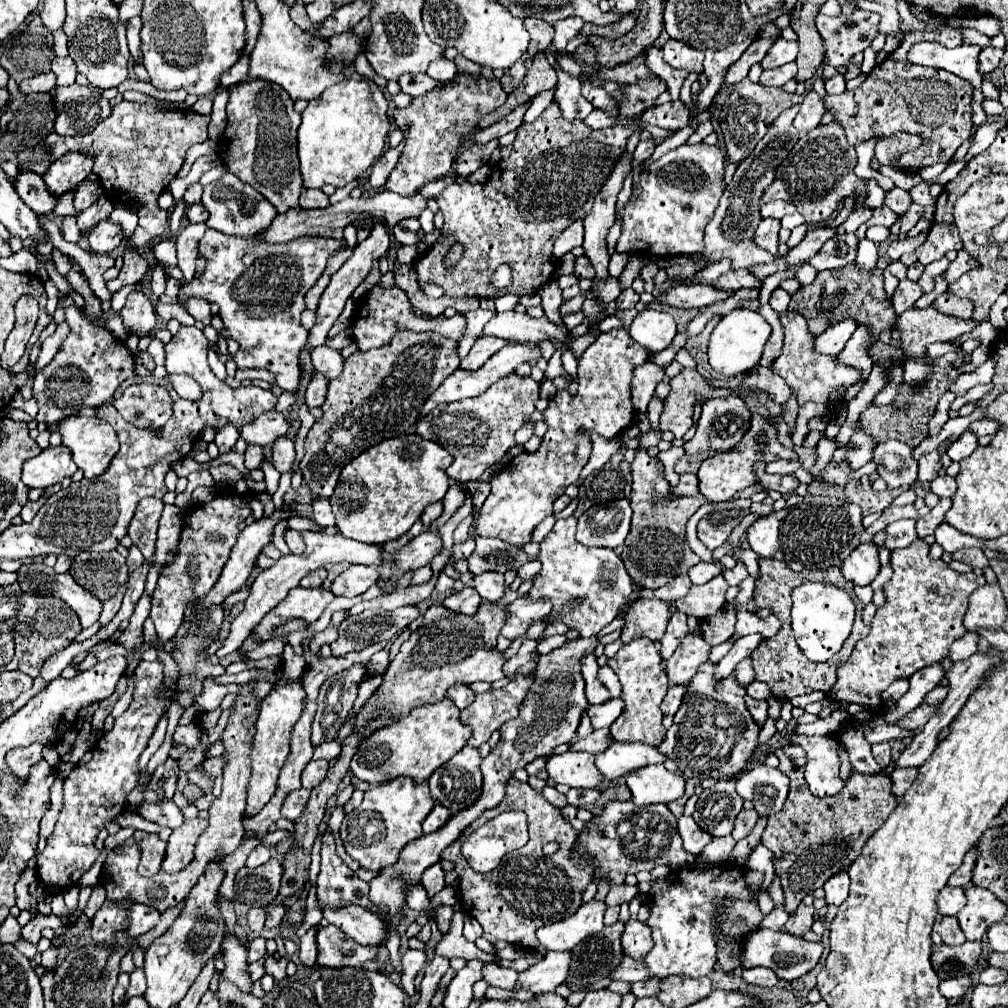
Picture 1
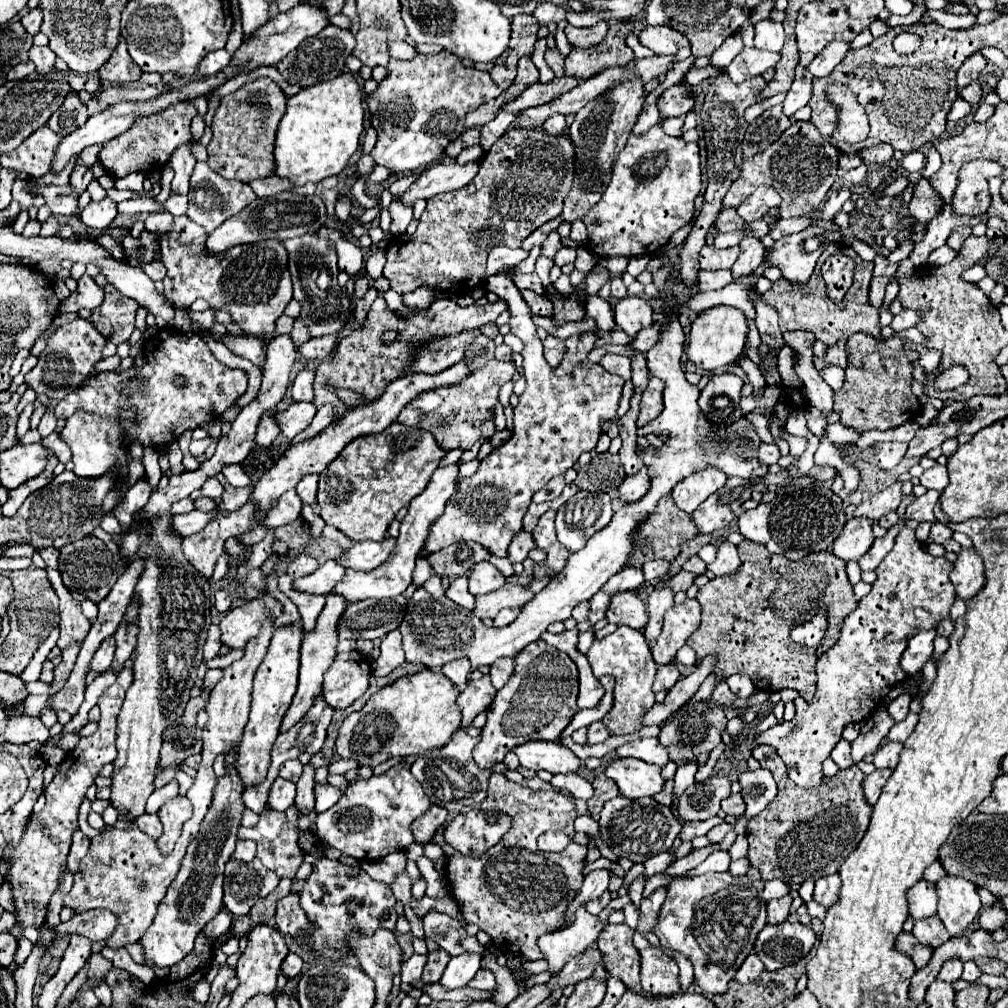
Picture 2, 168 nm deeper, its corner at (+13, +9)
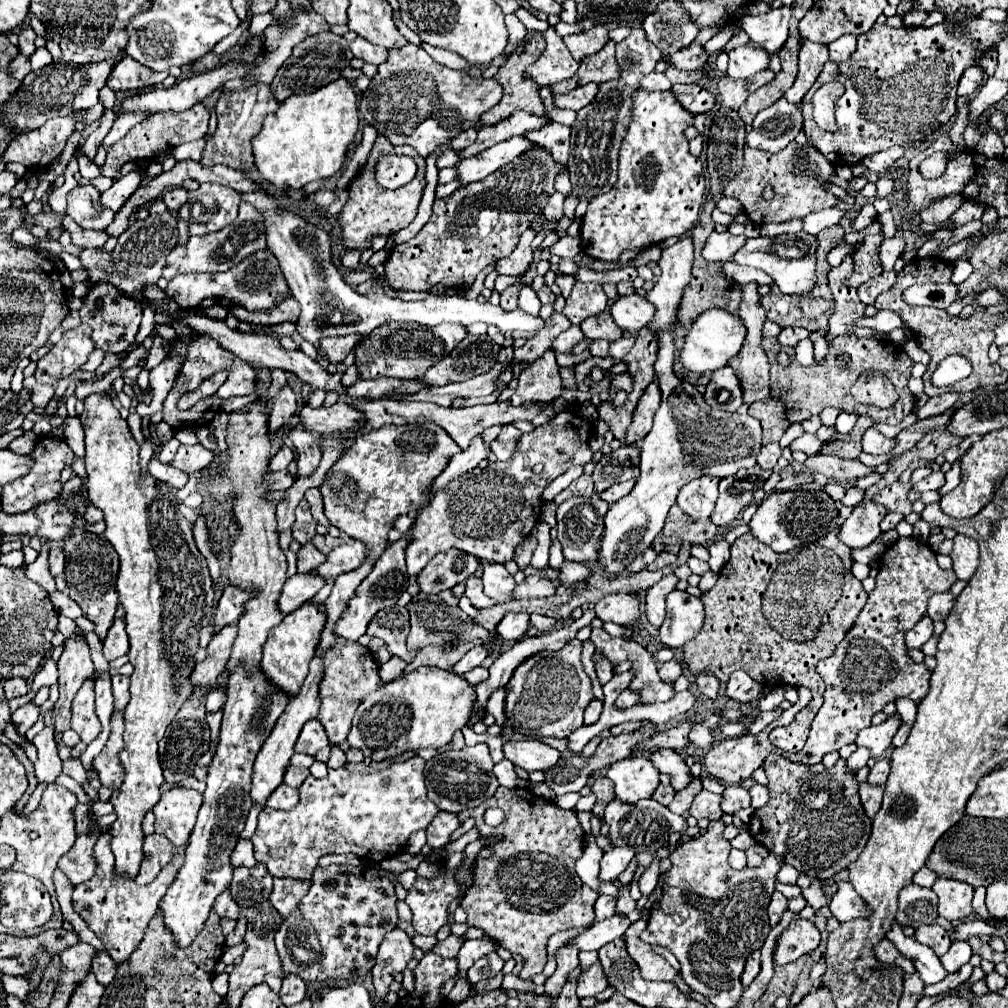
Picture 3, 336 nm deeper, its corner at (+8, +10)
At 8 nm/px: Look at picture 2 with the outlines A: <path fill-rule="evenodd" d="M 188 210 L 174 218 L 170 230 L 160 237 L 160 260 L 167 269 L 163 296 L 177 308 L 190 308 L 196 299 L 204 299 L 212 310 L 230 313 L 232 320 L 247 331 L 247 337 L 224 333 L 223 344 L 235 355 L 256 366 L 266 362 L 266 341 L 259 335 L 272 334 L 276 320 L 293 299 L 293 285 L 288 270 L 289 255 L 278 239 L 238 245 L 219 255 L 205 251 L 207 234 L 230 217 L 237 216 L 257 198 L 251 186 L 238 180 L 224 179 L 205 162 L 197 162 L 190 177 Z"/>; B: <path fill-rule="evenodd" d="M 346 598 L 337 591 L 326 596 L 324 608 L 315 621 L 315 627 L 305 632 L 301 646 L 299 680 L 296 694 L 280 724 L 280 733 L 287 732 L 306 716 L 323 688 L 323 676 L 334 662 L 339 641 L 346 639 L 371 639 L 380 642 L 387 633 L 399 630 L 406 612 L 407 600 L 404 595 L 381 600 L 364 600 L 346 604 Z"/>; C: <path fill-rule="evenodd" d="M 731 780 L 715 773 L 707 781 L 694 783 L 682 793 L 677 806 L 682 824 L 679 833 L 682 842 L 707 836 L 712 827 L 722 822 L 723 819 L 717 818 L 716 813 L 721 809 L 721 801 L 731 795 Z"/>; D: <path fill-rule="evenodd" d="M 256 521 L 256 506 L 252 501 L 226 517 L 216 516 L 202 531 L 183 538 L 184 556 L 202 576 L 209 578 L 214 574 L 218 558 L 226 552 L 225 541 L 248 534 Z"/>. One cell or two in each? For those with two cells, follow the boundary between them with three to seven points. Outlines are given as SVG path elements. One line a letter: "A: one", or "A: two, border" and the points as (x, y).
A: two, border (186, 214), (197, 223), (206, 234)
B: two, border (347, 605), (337, 623), (337, 636), (340, 640)
C: two, border (715, 817), (695, 821), (681, 820)
D: one

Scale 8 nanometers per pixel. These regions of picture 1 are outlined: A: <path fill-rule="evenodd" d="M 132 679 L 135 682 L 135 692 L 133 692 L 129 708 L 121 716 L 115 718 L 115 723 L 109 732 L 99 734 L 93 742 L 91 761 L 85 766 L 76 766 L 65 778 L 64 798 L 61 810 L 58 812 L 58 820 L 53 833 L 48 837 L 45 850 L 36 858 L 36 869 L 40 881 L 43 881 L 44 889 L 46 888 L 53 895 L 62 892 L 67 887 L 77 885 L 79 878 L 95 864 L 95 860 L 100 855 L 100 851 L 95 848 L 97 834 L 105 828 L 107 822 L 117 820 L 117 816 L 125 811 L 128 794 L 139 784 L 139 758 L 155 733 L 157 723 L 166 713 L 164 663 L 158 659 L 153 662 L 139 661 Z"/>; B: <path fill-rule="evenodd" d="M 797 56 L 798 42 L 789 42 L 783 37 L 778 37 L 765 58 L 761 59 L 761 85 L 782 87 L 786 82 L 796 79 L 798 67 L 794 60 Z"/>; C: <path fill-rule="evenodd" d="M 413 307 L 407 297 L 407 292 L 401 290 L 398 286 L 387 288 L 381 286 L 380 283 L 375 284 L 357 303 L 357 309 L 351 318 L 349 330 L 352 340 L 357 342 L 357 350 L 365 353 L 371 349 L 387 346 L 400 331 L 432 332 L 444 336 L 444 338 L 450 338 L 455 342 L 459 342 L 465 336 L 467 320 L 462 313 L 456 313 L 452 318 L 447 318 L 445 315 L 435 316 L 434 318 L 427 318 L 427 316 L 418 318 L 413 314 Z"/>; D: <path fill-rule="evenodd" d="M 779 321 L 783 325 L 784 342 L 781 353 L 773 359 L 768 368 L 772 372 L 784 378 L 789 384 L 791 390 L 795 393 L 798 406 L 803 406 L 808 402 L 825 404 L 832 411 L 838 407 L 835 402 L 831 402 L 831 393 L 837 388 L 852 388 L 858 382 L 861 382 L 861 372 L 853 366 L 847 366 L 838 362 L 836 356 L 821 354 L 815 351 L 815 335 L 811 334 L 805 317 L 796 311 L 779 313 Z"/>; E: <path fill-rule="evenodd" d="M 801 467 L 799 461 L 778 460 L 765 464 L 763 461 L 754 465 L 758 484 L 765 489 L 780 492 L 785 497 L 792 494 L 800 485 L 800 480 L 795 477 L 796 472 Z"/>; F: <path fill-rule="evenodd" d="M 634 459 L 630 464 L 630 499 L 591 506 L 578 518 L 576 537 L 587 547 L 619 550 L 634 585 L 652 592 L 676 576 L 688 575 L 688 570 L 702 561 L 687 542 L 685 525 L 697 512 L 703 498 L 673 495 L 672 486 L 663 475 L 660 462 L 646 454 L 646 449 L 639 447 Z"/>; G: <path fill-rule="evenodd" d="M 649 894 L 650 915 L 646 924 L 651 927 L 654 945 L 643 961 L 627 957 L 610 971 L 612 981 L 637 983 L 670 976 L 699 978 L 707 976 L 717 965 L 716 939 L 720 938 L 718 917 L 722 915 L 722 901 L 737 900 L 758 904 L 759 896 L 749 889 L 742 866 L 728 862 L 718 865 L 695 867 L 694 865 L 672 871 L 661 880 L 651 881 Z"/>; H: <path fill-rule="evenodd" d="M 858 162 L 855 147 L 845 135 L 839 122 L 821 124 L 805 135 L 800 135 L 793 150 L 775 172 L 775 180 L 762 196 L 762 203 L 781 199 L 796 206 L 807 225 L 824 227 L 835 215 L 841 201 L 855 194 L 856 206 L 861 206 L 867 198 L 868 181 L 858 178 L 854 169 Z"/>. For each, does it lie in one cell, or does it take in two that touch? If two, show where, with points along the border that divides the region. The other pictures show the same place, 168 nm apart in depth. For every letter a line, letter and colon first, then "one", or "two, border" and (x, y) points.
A: one
B: two, border (793, 61), (773, 69), (763, 70)
C: one
D: one
E: two, border (766, 465), (764, 469), (770, 474), (793, 473)
F: two, border (630, 499), (629, 504), (632, 514), (629, 531), (624, 537), (620, 550)
G: one
H: one

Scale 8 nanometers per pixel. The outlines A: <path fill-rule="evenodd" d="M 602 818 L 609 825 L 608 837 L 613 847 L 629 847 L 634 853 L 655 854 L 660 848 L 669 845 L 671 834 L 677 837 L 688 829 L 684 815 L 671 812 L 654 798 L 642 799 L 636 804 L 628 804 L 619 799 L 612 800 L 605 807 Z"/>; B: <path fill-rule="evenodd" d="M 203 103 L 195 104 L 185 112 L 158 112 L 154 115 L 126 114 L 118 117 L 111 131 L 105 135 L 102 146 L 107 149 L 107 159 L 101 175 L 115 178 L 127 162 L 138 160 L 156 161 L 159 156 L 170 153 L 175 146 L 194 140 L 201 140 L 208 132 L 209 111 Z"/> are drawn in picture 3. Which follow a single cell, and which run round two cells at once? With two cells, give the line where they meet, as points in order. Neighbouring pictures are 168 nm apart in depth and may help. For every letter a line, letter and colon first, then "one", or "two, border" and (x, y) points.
A: one
B: two, border (147, 115), (127, 132), (107, 149)

